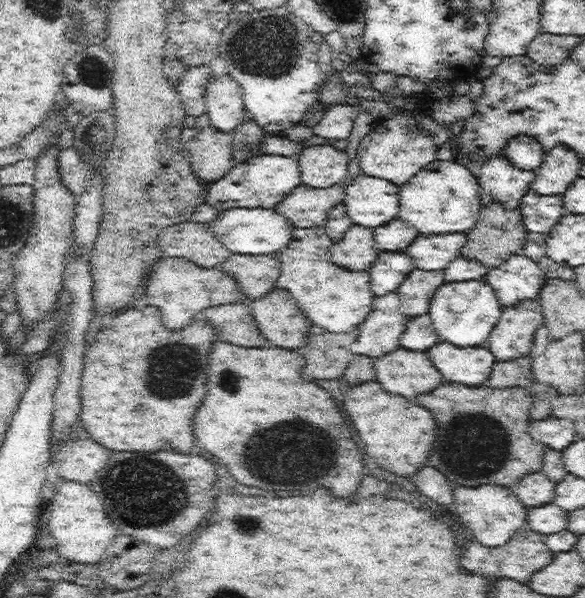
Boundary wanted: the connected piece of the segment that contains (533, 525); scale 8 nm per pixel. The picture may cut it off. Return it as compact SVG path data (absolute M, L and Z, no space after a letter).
M553 503L541 505L529 510L527 521L530 530L541 534L555 534L567 529L569 520L568 512Z

